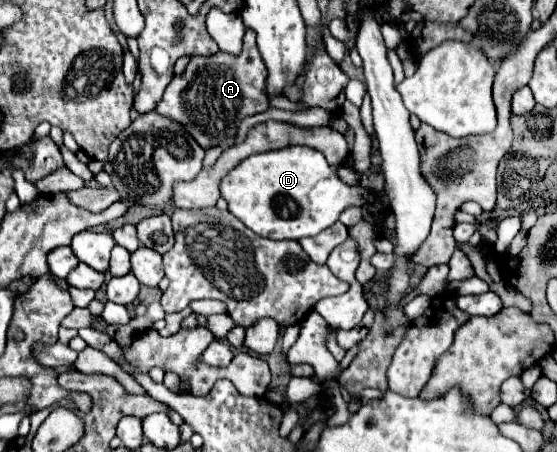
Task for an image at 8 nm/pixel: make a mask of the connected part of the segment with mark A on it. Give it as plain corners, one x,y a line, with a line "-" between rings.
246,30
240,56
226,56
224,52
216,56
192,56
186,72
174,76
168,84
158,102
158,112
178,120
202,148
210,148
220,144
224,136
236,136
242,118
268,110
266,76
268,72
256,48
256,38
248,38

